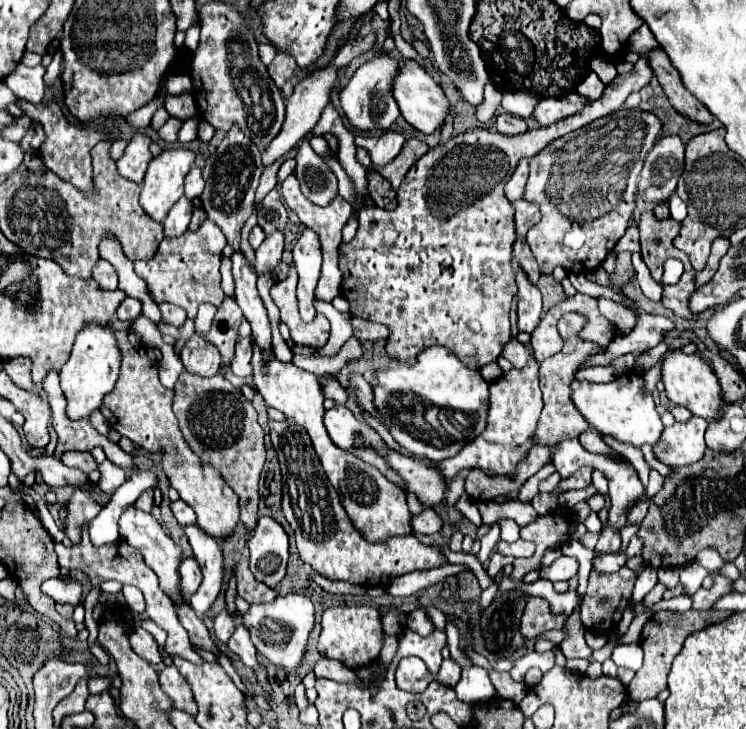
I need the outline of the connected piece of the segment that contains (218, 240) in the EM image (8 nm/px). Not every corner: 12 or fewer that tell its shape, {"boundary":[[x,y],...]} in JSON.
{"boundary":[[222,231],[164,239],[134,271],[156,303],[220,305]]}

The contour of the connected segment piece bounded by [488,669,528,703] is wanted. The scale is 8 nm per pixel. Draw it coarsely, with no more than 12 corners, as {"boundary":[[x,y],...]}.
{"boundary":[[488,671],[496,693],[520,703],[528,691],[524,683],[516,683],[506,671]]}

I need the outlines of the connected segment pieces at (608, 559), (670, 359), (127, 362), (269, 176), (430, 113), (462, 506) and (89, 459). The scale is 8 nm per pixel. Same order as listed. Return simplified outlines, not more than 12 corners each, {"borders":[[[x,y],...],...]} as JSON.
{"borders":[[[623,553],[593,558],[592,569],[602,574],[618,571],[626,562]],[[698,355],[662,361],[666,397],[712,423],[722,387]],[[132,331],[99,408],[160,459],[170,487],[216,539],[240,521],[238,495],[184,443],[174,391]],[[294,149],[264,169],[256,191],[256,205],[276,187],[276,173]],[[404,59],[394,81],[402,117],[424,135],[450,101],[422,65]],[[462,495],[456,503],[466,519],[476,527],[482,525],[480,513],[468,495]],[[66,451],[60,461],[90,473],[98,467],[86,451]]]}

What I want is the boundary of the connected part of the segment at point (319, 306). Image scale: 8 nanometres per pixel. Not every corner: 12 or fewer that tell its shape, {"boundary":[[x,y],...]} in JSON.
{"boundary":[[314,299],[314,307],[330,325],[332,335],[316,355],[338,352],[352,337],[350,315],[330,303]]}

